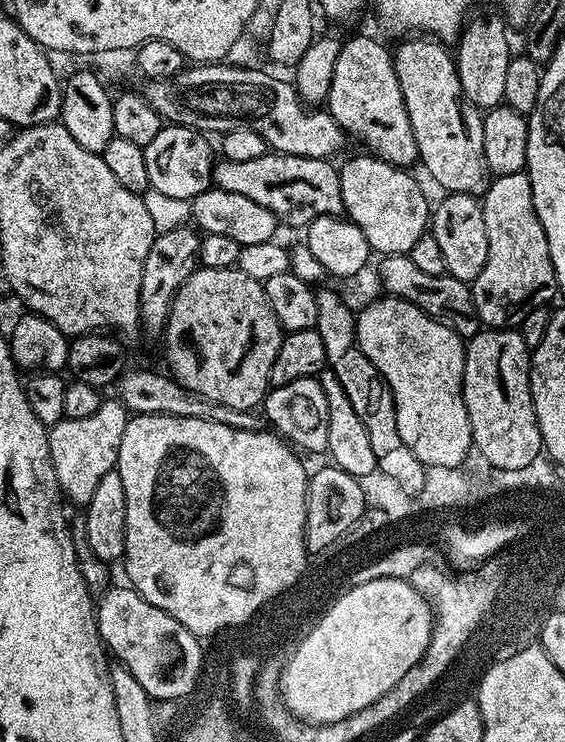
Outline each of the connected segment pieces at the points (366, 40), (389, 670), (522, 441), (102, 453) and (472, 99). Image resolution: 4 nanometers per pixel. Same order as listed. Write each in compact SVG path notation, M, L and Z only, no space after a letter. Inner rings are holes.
M352 36L343 41L337 61L334 62L333 80L326 101L326 110L344 129L349 137L357 136L367 151L377 160L384 160L396 168L411 169L420 159L418 146L414 142L414 130L410 126L410 114L406 114L406 102L398 86L396 61L390 48L379 44L372 36Z
M381 579L368 588L357 588L353 597L344 596L341 604L330 606L327 614L287 657L288 665L284 664L279 673L279 699L283 707L305 724L315 725L336 723L366 710L423 658L433 623L433 606L407 579Z
M488 328L467 341L464 350L464 401L472 427L472 443L475 451L485 455L493 466L516 468L526 464L532 456L541 455L544 443L537 436L533 417L536 414L530 386L530 349L519 331L511 328Z
M105 399L86 418L62 419L48 428L48 445L50 446L50 462L54 466L56 481L61 493L74 503L86 506L90 498L94 498L94 490L98 482L102 482L105 474L110 474L116 467L118 450L122 442L122 434L126 430L130 413L119 399Z
M482 14L465 23L454 50L454 59L462 92L467 100L481 110L496 108L503 103L506 71L512 57L508 46L505 19L499 15ZM497 16L497 17L496 17Z

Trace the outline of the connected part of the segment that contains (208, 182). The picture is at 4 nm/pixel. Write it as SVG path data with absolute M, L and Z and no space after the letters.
M173 122L167 126L161 126L158 135L144 148L144 153L146 154L146 171L150 177L149 188L166 194L167 197L191 202L198 194L213 187L214 144L213 141L211 144L196 128L187 128L184 124Z

